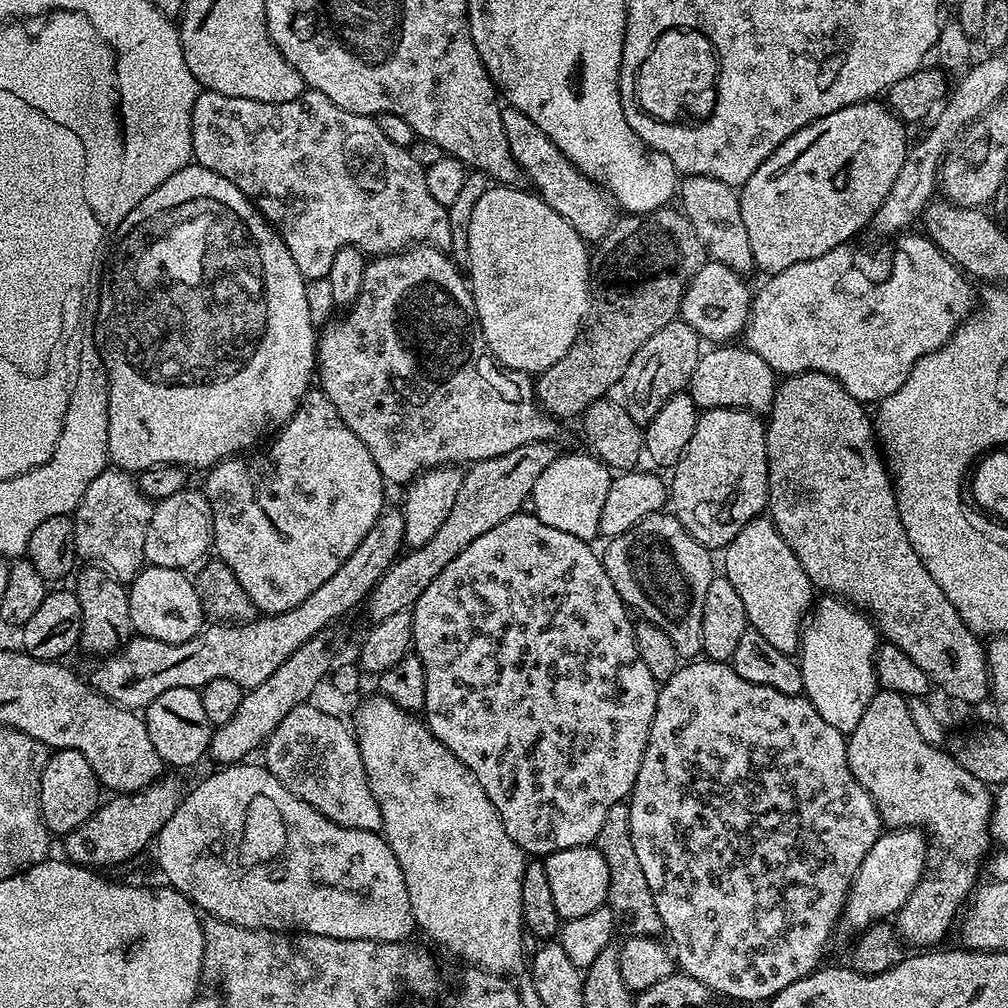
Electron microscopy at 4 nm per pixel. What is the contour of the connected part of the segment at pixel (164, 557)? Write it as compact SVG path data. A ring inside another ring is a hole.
M183 490L171 494L152 509L150 526L146 526L145 561L151 566L163 568L195 569L209 559L214 548L213 534L212 503L205 498L203 491Z

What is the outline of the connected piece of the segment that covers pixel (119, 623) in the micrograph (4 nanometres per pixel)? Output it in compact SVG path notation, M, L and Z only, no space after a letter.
M84 566L75 573L74 591L82 606L82 630L79 647L85 648L95 658L107 658L120 651L134 635L130 622L130 602L127 587L105 568Z

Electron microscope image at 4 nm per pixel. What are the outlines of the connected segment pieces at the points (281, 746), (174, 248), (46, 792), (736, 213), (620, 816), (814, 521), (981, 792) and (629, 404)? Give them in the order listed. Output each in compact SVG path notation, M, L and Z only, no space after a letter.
M309 702L294 706L294 710L278 722L263 745L263 767L274 774L290 794L314 806L318 814L326 814L330 822L354 830L380 832L382 810L378 810L378 802L374 802L353 729L314 705Z
M195 162L189 163L187 168L170 174L170 178L166 178L166 182L162 182L162 186L158 186L158 190L146 194L146 198L142 198L142 202L138 202L138 206L134 206L134 210L130 210L124 215L122 222L116 227L116 231L113 232L110 247L106 252L106 263L103 265L100 273L100 301L96 307L94 335L96 338L96 349L108 375L108 458L117 469L129 474L139 474L148 468L158 467L163 464L179 465L185 470L192 470L192 468L207 470L212 465L220 463L221 460L228 459L229 456L244 454L249 450L255 449L259 445L256 443L263 436L269 435L268 437L271 437L273 433L288 423L288 420L292 417L292 413L299 406L300 399L310 391L311 384L308 383L311 380L313 383L314 380L318 332L312 323L310 306L306 302L306 281L304 275L298 270L294 258L290 258L290 250L286 250L286 246L282 242L280 235L276 233L275 228L261 216L256 205L251 200L247 200L242 194L242 190L238 190L238 186L234 186L234 182L230 182L226 178L214 174L214 170L206 170L201 164Z
M65 748L53 751L42 770L40 783L40 809L45 826L49 833L67 834L73 832L82 822L86 822L95 814L102 803L102 785L96 779L94 770L90 770L90 762L78 750Z
M684 176L678 184L678 204L685 218L692 221L693 233L704 243L705 253L711 259L741 274L753 271L750 238L746 234L746 222L742 222L742 206L737 189L726 182L718 182L718 178Z
M627 803L610 806L606 819L602 821L602 830L598 830L595 848L606 858L610 866L610 890L607 908L612 911L617 925L625 928L628 936L659 937L664 932L662 918L658 918L658 906L654 906L654 894L650 894L650 885L646 883L646 874L634 855L634 842L630 842L630 810Z
M799 372L793 376L784 376L779 381L776 397L770 409L770 415L766 420L766 454L768 455L768 507L767 515L772 521L772 525L778 530L778 534L782 534L782 538L786 542L786 546L790 546L790 550L794 550L794 554L798 558L798 562L802 562L802 570L806 570L806 574L810 578L810 582L817 589L821 588L821 593L831 594L853 606L859 606L874 621L879 635L885 641L894 646L898 646L898 650L902 650L902 654L910 654L910 658L914 658L914 666L922 666L924 673L928 675L929 681L933 685L936 684L949 696L952 700L957 700L960 704L980 704L983 700L987 701L990 696L992 687L992 678L988 670L988 658L986 655L985 645L982 643L981 637L971 632L966 626L966 622L962 622L962 618L958 614L958 610L954 610L954 602L950 602L950 598L946 598L946 594L942 594L942 586L938 586L938 582L934 582L934 578L930 578L930 570L926 570L926 566L922 566L922 558L918 558L918 554L914 554L914 546L910 546L910 538L906 538L906 530L900 521L900 511L896 505L896 493L894 491L894 480L890 475L889 469L886 467L885 457L882 455L881 445L878 443L877 433L874 431L874 420L870 415L869 409L865 405L860 404L854 398L850 398L850 394L846 394L846 390L832 376L827 376L821 372Z
M877 691L870 706L862 710L858 726L854 726L854 730L847 733L846 739L850 770L854 778L858 778L860 785L870 794L881 821L889 829L918 828L928 835L928 863L924 866L924 876L918 882L918 886L914 886L907 902L899 910L898 932L909 945L917 944L917 949L920 950L931 949L939 945L936 944L939 940L947 938L951 928L953 931L958 913L969 903L981 879L979 876L980 872L982 876L982 865L990 852L988 844L993 843L990 831L993 789L964 769L950 751L930 742L922 742L922 737L914 727L914 718L910 718L907 699L896 692Z
M677 318L662 326L662 330L658 330L658 334L654 334L654 338L650 338L650 342L646 342L646 346L642 346L634 358L630 358L630 366L626 366L618 385L619 391L624 391L622 403L633 422L647 426L671 396L685 391L701 355L700 335L687 322Z

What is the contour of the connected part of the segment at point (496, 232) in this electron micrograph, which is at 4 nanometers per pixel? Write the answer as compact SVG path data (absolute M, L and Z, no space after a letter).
M489 186L486 194L482 194L482 198L478 198L478 202L474 206L474 214L470 217L466 276L470 281L472 301L476 307L476 317L480 323L480 329L494 359L506 368L513 368L515 372L539 374L545 372L550 366L554 366L554 362L558 362L567 354L580 332L580 325L587 315L588 300L591 296L591 259L587 243L574 230L572 224L566 222L566 218L562 218L562 214L550 210L550 206L546 206L546 202L539 196L531 191L523 192L522 189L523 187L520 186Z

